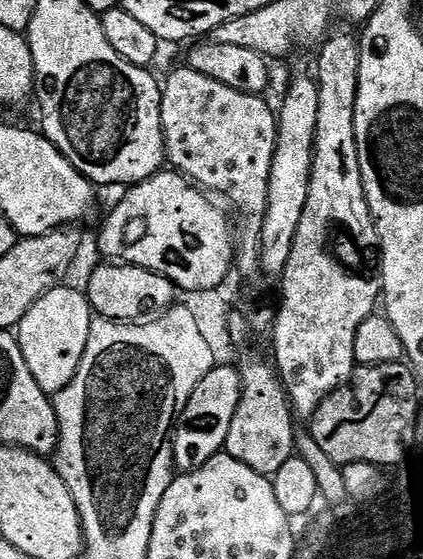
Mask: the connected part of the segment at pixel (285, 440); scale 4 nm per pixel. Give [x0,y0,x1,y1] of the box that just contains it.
[224,363,294,476]

